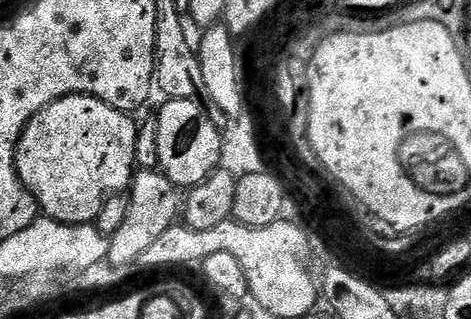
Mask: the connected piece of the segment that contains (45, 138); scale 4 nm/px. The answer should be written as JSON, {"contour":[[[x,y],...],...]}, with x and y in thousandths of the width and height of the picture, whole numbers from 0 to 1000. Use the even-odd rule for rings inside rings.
{"contour":[[[163,298],[159,304],[134,304],[115,323],[106,323],[89,348],[81,348],[59,379],[59,392],[42,414],[42,445],[34,455],[34,533],[55,583],[62,605],[76,624],[79,646],[89,658],[91,677],[113,680],[117,693],[149,699],[151,705],[193,705],[206,687],[204,677],[221,655],[221,614],[227,605],[261,608],[278,583],[285,552],[285,533],[291,527],[289,511],[289,423],[293,414],[291,382],[280,382],[282,370],[274,357],[259,351],[255,342],[234,335],[197,304]]]}

